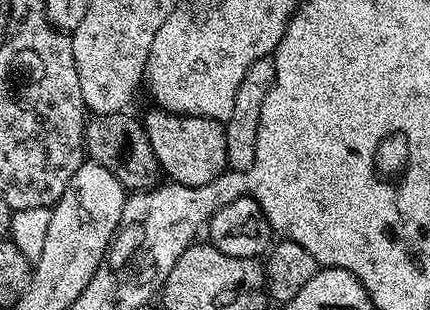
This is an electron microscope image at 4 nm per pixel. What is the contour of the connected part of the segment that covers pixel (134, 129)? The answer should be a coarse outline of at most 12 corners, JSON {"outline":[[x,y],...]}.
{"outline":[[99,113],[85,122],[88,160],[126,190],[150,190],[159,166],[140,120]]}

